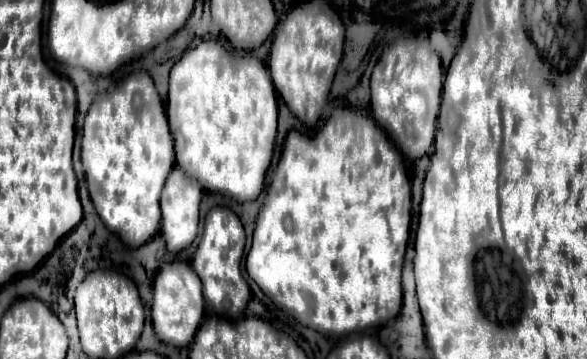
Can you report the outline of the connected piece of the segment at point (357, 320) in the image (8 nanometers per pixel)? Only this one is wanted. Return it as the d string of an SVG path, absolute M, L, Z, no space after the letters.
M339 109L339 115L331 115L317 137L289 131L257 215L245 269L259 289L301 325L321 335L359 333L395 319L401 309L401 269L407 251L409 221L411 185L403 157L391 147L389 137L373 119L363 117L359 111Z

